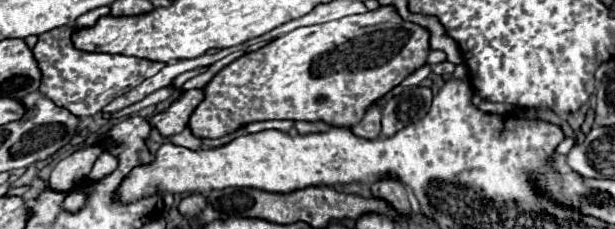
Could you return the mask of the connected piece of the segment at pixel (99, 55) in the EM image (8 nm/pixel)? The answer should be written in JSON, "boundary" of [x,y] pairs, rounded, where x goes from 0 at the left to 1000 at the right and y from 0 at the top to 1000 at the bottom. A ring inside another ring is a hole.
{"boundary":[[[96,114],[73,148],[63,148],[60,192],[50,210],[54,253],[67,306],[67,410],[83,428],[93,463],[109,472],[125,507],[151,507],[164,489],[184,428],[210,402],[236,341],[255,323],[268,279],[236,253],[216,253],[200,236],[167,236],[167,227],[132,227],[119,201],[115,157],[122,122]]]}

